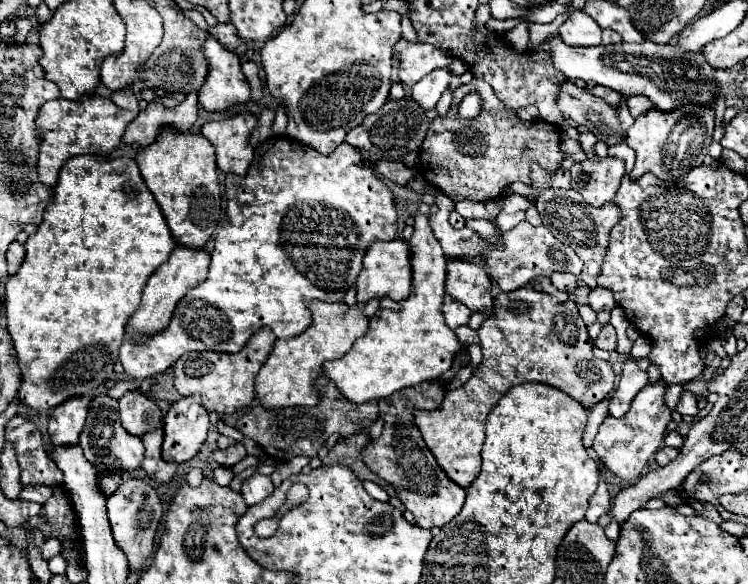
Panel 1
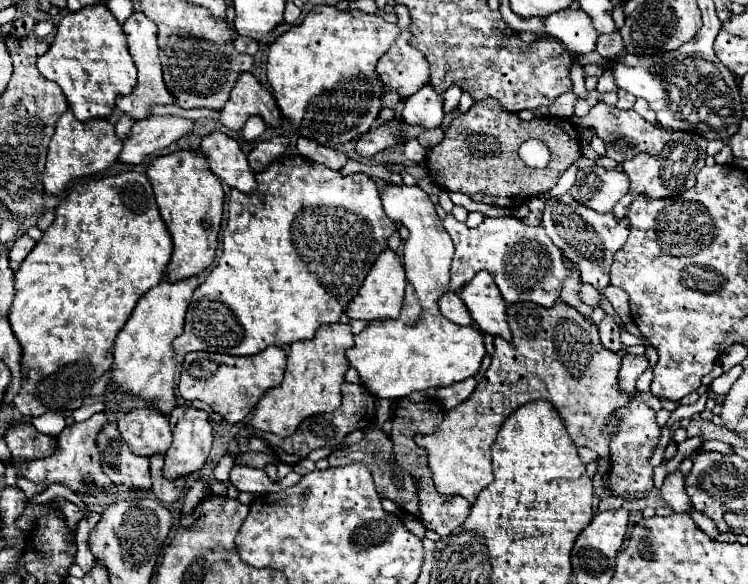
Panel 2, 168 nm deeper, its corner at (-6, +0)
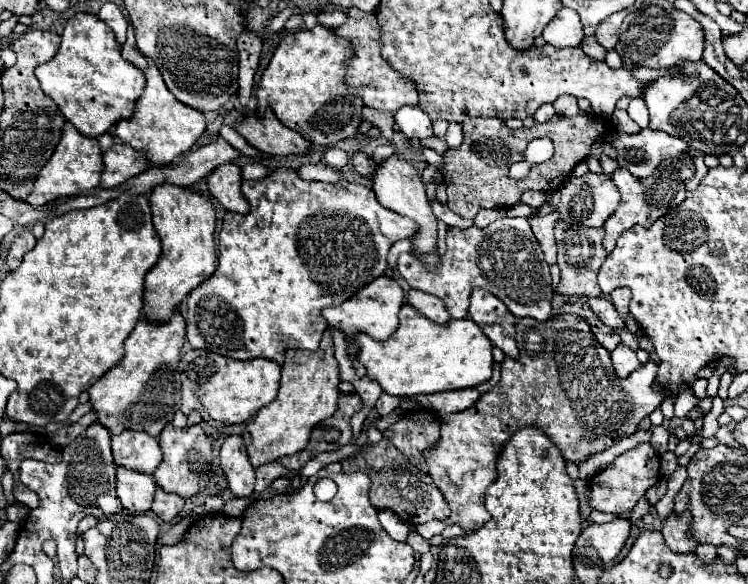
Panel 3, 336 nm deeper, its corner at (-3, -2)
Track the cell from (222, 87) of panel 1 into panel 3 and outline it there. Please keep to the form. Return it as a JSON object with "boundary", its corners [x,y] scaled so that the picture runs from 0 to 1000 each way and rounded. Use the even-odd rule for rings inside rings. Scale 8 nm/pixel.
{"boundary":[[[362,187],[354,190],[354,204],[336,197],[325,204],[314,221],[330,238],[330,245],[360,265],[408,265],[418,255],[416,241],[376,214],[376,207],[365,200]]]}

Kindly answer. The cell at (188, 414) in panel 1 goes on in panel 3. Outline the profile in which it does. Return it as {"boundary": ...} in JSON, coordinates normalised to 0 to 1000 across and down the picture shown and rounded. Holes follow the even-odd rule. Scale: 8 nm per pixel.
{"boundary":[[[223,728],[213,745],[213,765],[218,772],[218,789],[207,803],[205,820],[218,841],[237,844],[245,854],[253,854],[279,834],[279,793],[285,789],[282,755],[266,728],[247,731],[247,735]]]}

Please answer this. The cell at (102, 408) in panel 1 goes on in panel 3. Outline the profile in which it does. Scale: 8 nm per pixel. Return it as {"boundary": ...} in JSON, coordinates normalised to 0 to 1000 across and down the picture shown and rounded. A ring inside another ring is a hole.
{"boundary":[[[156,800],[156,851],[167,872],[178,878],[197,878],[207,851],[205,817],[172,810],[172,803]]]}

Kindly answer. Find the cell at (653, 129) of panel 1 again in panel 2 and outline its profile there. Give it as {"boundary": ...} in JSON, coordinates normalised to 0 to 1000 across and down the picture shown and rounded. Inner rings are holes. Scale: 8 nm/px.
{"boundary":[[[901,224],[893,252],[888,252],[885,262],[880,265],[866,265],[866,262],[853,262],[848,272],[840,272],[832,279],[832,293],[842,303],[842,327],[840,334],[824,348],[818,365],[824,372],[834,372],[840,348],[853,330],[864,330],[866,337],[898,337],[898,334],[912,334],[917,324],[922,324],[930,313],[930,296],[944,283],[944,238],[941,235],[928,235],[925,228],[917,224]]]}

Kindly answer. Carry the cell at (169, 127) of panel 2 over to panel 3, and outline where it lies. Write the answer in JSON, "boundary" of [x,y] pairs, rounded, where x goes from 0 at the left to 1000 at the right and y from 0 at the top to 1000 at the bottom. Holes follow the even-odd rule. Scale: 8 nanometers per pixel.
{"boundary":[[[154,245],[143,259],[138,259],[138,283],[140,289],[132,313],[138,324],[151,324],[170,307],[189,300],[199,286],[194,283],[194,276],[189,276],[189,269],[183,269],[183,262],[178,262],[178,255],[162,245]]]}

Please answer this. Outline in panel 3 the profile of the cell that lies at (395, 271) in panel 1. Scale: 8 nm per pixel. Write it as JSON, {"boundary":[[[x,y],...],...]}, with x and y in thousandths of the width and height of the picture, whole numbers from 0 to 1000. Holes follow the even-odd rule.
{"boundary":[[[507,474],[504,481],[496,481],[493,488],[488,488],[488,495],[477,498],[469,512],[459,515],[456,522],[434,526],[429,533],[429,539],[434,543],[434,550],[443,563],[456,563],[464,577],[477,574],[477,570],[491,570],[501,584],[515,584],[531,567],[531,557],[533,557],[531,536],[533,536],[536,522],[539,522],[539,498],[528,485],[528,478]]]}

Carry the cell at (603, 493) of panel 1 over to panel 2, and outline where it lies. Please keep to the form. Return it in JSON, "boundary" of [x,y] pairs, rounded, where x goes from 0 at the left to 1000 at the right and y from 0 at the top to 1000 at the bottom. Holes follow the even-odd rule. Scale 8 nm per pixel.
{"boundary":[[[706,515],[703,519],[687,519],[679,526],[679,557],[684,563],[684,584],[676,584],[671,577],[660,577],[658,622],[655,622],[647,649],[636,659],[628,683],[623,683],[620,690],[602,700],[596,707],[594,721],[588,724],[588,731],[578,745],[556,745],[553,748],[553,755],[561,765],[572,769],[572,800],[578,807],[578,820],[580,820],[583,837],[594,848],[618,848],[628,861],[634,861],[639,844],[660,820],[658,817],[655,762],[663,752],[668,724],[695,693],[725,680],[725,683],[738,687],[746,697],[749,711],[754,714],[757,735],[759,735],[765,755],[770,759],[770,765],[781,762],[781,765],[789,765],[791,772],[799,776],[802,807],[791,820],[794,841],[802,854],[816,851],[818,844],[813,830],[814,808],[806,807],[816,807],[817,800],[813,784],[814,755],[826,729],[822,705],[826,697],[834,697],[837,687],[842,687],[840,676],[829,676],[829,666],[824,656],[826,628],[829,628],[826,608],[805,594],[805,587],[799,580],[799,563],[794,560],[791,550],[786,543],[778,543],[767,526],[762,526],[757,519],[743,519],[735,529],[722,526],[717,519],[706,519]],[[809,728],[818,731],[818,740],[814,745],[807,745],[806,731]]]}

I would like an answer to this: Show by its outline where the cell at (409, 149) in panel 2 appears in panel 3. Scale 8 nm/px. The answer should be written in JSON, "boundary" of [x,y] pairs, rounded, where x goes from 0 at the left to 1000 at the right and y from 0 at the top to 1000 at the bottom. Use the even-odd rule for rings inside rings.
{"boundary":[[[560,183],[533,187],[531,197],[528,197],[528,207],[531,207],[531,214],[536,217],[536,224],[544,238],[568,238],[568,235],[579,231],[576,204]]]}

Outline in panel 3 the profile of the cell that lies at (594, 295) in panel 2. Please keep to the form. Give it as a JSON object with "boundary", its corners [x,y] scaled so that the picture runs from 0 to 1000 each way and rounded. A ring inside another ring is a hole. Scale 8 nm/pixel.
{"boundary":[[[790,509],[790,512],[787,512],[787,522],[790,522],[793,536],[801,543],[801,550],[803,550],[806,557],[817,560],[820,567],[836,563],[836,546],[825,539],[825,533],[820,529],[820,522],[817,522],[811,512],[803,512],[803,509],[795,512],[795,509]]]}

